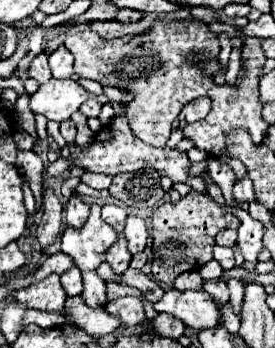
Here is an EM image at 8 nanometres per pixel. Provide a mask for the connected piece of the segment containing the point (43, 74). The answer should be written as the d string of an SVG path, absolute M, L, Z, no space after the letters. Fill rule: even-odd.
M38 53L32 63L30 63L30 77L36 79L38 83L46 83L52 75L50 75L50 67L48 67L48 55L46 53Z

